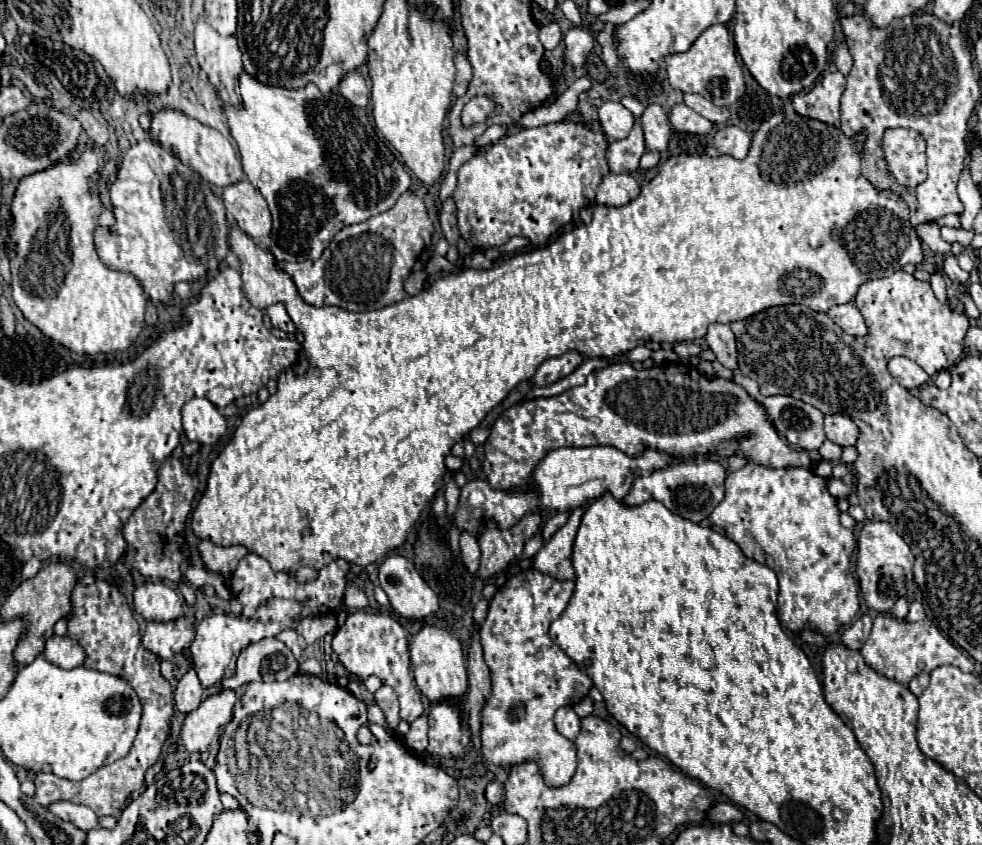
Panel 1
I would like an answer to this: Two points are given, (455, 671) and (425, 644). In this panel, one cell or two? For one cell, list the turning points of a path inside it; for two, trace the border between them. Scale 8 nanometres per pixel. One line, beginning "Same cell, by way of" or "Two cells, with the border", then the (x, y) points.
Same cell, by way of (439, 658)

